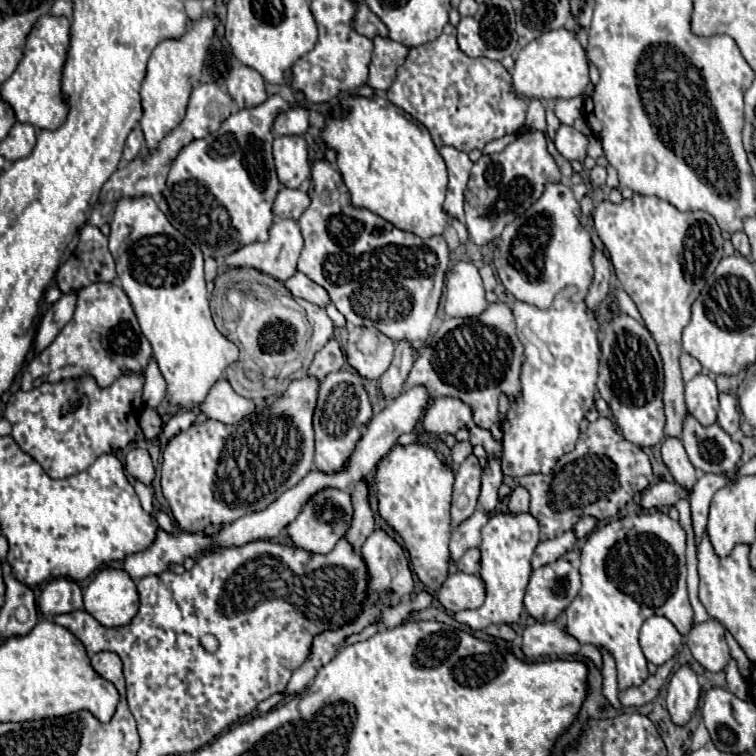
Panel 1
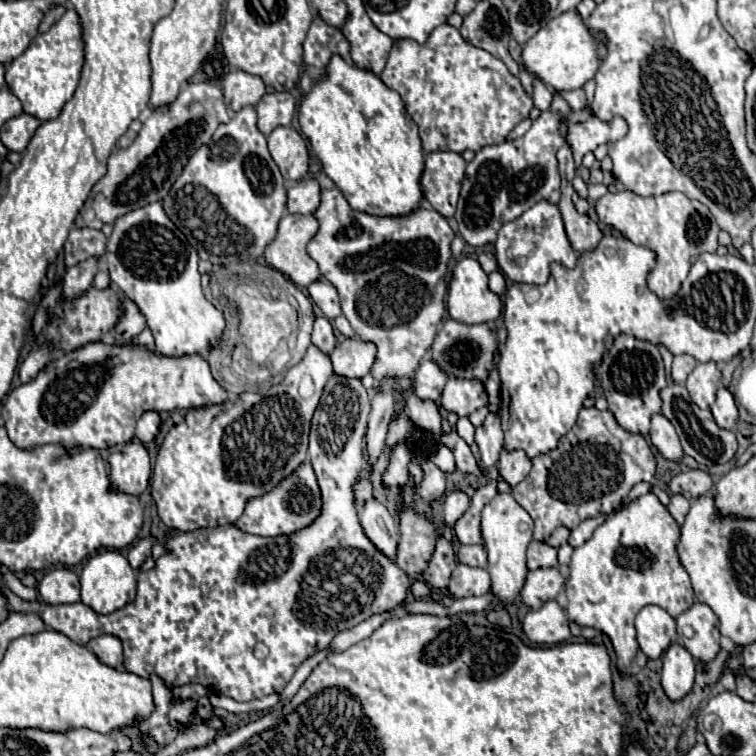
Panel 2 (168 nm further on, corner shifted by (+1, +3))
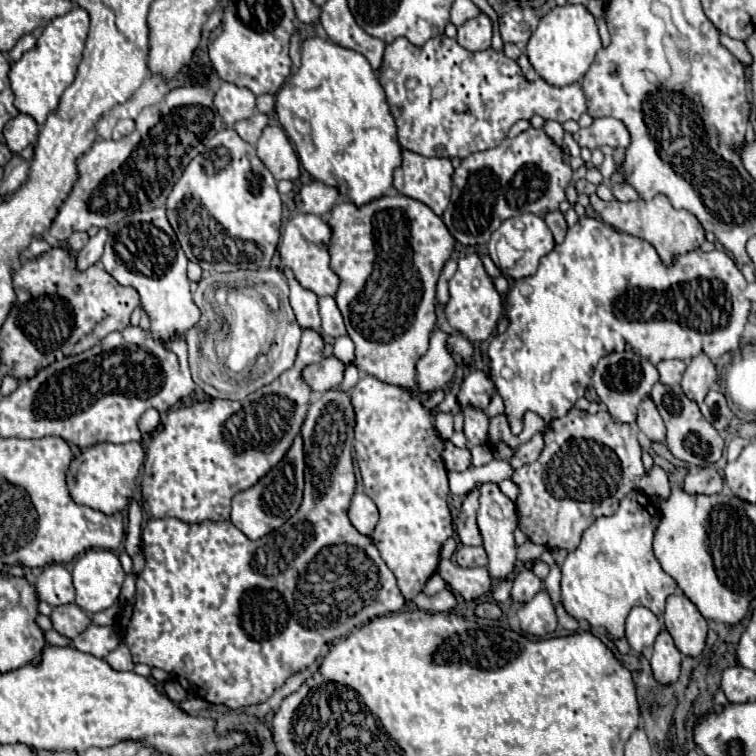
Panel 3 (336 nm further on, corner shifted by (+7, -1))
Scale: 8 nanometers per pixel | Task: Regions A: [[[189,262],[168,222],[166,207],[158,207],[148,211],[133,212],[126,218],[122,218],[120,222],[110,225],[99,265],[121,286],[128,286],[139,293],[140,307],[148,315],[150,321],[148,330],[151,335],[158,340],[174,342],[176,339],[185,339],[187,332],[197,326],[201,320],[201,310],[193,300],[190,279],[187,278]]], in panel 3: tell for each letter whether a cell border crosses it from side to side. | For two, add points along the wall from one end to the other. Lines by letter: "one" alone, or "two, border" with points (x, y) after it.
A: one

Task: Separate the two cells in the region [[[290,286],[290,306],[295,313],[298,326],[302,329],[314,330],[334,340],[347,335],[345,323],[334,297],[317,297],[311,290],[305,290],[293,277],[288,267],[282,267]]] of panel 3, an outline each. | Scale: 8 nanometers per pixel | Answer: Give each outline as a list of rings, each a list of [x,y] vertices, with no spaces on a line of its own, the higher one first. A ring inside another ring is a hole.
[[[282,267],[281,270],[289,282],[290,306],[295,313],[298,326],[322,334],[317,295],[311,290],[305,290],[305,287],[301,287],[288,267]]]
[[[322,296],[318,297],[318,311],[321,317],[321,329],[323,336],[334,340],[341,336],[347,335],[345,323],[334,297]]]

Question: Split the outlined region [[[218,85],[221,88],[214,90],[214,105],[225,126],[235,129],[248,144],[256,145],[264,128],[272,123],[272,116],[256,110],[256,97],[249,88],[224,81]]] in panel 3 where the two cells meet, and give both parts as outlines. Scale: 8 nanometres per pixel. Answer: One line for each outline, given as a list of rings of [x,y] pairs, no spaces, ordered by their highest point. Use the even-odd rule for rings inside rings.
[[[219,82],[219,90],[214,90],[214,105],[223,117],[225,126],[240,122],[244,118],[252,118],[255,114],[255,94],[249,88],[235,86],[231,82]]]
[[[255,111],[252,118],[244,118],[232,125],[232,128],[236,130],[237,134],[248,142],[248,144],[256,145],[264,128],[272,123],[271,115]]]

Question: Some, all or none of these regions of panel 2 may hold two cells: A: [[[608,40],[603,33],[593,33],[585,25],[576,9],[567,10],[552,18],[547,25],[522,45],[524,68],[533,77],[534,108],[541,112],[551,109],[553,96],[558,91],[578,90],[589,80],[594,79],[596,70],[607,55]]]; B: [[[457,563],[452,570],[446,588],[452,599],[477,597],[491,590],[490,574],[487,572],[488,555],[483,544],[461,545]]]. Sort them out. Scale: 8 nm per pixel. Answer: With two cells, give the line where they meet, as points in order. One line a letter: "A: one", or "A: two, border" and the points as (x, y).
A: two, border (534, 76), (536, 75), (554, 92)
B: two, border (457, 562), (471, 566), (485, 568)

